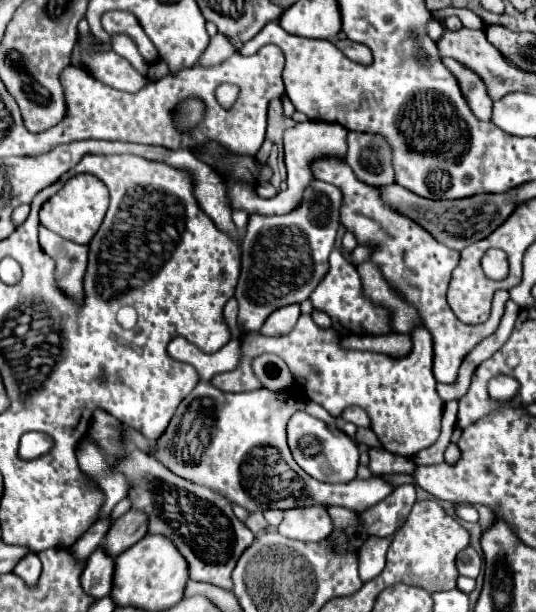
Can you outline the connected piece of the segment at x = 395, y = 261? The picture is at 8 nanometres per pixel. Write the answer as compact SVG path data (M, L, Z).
M325 156L315 158L311 162L311 172L317 180L329 182L337 186L343 194L343 202L339 208L341 224L355 234L359 244L373 242L377 248L371 256L371 260L381 268L387 282L409 302L413 304L427 330L433 336L435 342L435 360L433 360L433 374L437 382L443 384L455 384L457 382L457 370L463 362L463 358L483 340L487 334L493 334L499 326L499 320L505 312L505 302L509 300L509 292L499 290L493 298L493 310L485 324L479 326L467 326L463 324L449 308L447 304L447 288L451 280L453 268L459 264L459 252L447 248L445 244L437 242L425 228L421 228L417 222L409 220L407 216L399 214L391 206L387 206L381 198L381 190L375 186L369 186L355 178L353 170L349 168L345 158L337 156Z

